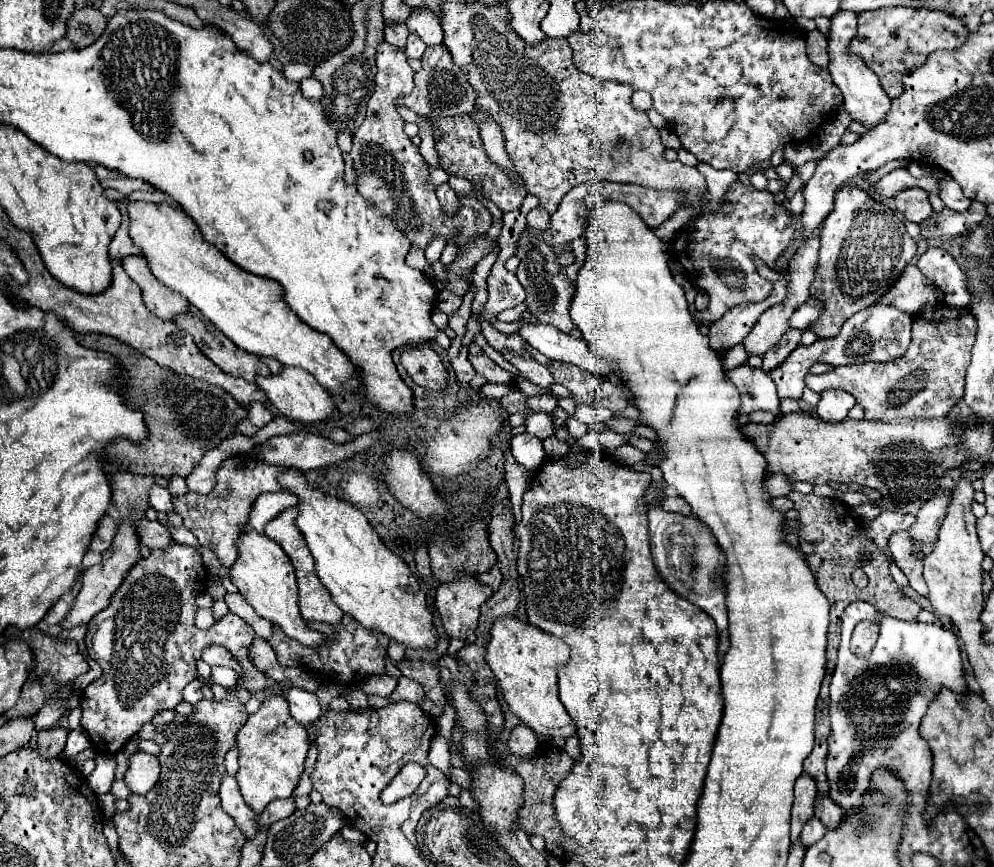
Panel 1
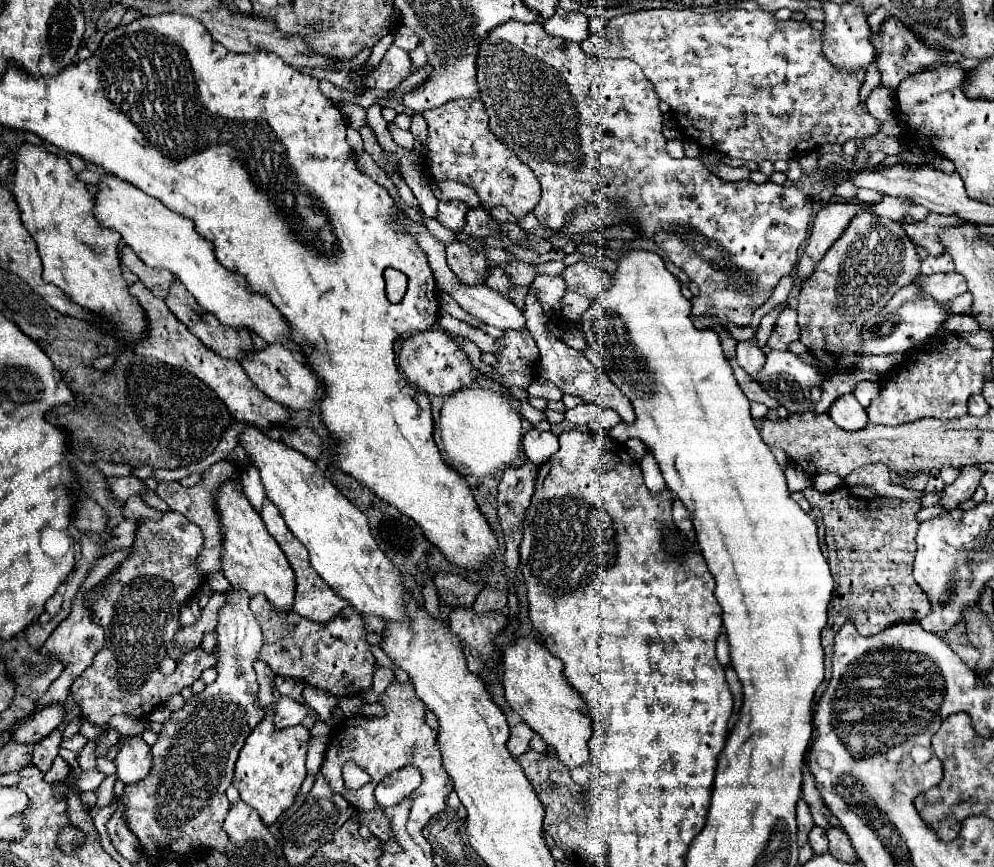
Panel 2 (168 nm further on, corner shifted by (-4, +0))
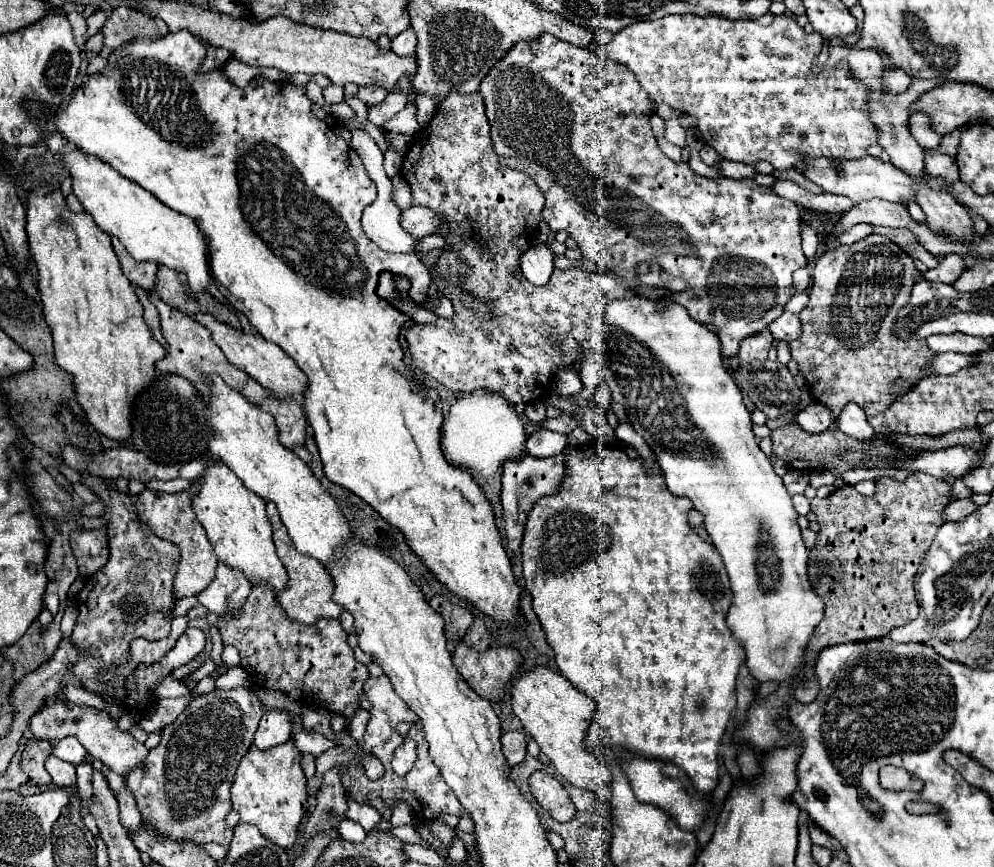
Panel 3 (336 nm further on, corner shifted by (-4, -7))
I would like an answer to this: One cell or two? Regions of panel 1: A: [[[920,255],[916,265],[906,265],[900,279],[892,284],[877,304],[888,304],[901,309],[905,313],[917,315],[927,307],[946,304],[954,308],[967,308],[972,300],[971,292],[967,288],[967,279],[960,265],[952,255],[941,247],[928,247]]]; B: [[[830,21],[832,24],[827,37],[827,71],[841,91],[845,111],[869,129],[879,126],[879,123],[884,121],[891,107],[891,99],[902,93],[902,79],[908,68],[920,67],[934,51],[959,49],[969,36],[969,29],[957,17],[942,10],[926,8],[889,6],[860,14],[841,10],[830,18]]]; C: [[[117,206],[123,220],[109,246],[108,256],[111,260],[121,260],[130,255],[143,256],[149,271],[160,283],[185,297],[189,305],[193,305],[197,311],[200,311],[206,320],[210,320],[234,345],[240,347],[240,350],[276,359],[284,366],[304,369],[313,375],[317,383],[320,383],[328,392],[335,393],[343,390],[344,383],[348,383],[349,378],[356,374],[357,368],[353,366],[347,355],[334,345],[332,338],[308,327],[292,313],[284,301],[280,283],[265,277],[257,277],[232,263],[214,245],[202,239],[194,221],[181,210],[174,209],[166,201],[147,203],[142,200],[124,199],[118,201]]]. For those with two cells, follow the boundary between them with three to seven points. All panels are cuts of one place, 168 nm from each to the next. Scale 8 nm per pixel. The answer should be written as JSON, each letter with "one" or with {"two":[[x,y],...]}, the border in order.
{"A":{"two":[[916,265],[943,293],[945,303]]},"B":{"two":[[858,14],[856,33],[848,44],[848,49],[877,76],[879,85],[891,98]]},"C":{"two":[[127,200],[125,205],[128,218],[127,234],[141,251],[142,255]]}}

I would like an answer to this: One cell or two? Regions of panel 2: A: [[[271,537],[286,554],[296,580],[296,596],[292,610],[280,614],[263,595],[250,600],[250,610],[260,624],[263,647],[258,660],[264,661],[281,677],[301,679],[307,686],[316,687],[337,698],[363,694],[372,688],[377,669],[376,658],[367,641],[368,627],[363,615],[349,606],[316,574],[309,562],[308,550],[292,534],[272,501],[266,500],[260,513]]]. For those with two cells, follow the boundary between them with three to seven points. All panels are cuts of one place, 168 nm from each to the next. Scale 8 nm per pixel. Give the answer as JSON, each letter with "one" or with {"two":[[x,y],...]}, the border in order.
{"A":{"two":[[348,606],[340,610],[327,622],[311,620],[292,610]]}}

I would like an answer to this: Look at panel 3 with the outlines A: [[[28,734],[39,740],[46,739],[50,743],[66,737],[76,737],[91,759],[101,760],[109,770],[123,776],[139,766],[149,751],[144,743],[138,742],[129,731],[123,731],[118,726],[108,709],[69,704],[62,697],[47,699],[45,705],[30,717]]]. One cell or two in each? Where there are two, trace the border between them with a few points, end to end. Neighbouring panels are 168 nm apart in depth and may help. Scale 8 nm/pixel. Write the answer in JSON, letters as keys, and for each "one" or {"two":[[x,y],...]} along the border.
{"A":"one"}

